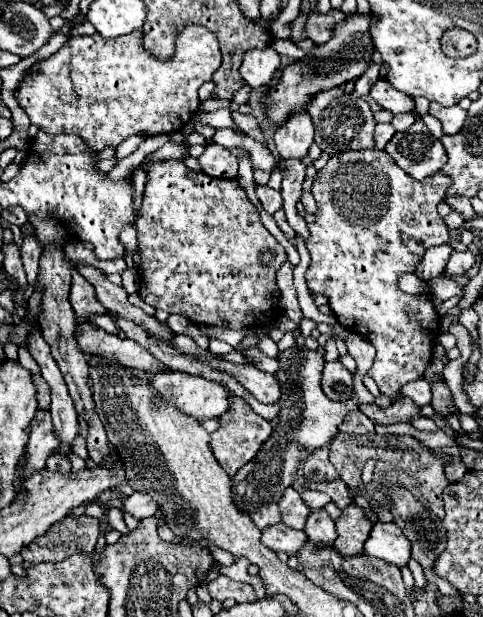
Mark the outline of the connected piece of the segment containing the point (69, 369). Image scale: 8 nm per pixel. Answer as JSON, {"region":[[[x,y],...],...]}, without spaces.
{"region":[[[44,246],[44,252],[40,256],[40,272],[38,272],[38,282],[44,288],[42,290],[42,300],[40,300],[40,326],[42,326],[42,334],[44,340],[48,342],[48,346],[52,348],[52,356],[56,360],[56,364],[60,366],[60,372],[64,376],[64,382],[68,386],[68,392],[74,400],[74,408],[76,412],[86,420],[88,424],[88,436],[86,436],[86,448],[90,458],[96,464],[106,464],[106,456],[110,456],[110,444],[104,432],[104,426],[100,422],[100,418],[96,416],[94,410],[94,400],[92,400],[92,390],[88,384],[88,364],[84,354],[80,352],[76,338],[74,338],[74,330],[76,330],[76,318],[74,318],[74,310],[70,306],[70,270],[72,266],[64,260],[64,252],[60,246]]]}

